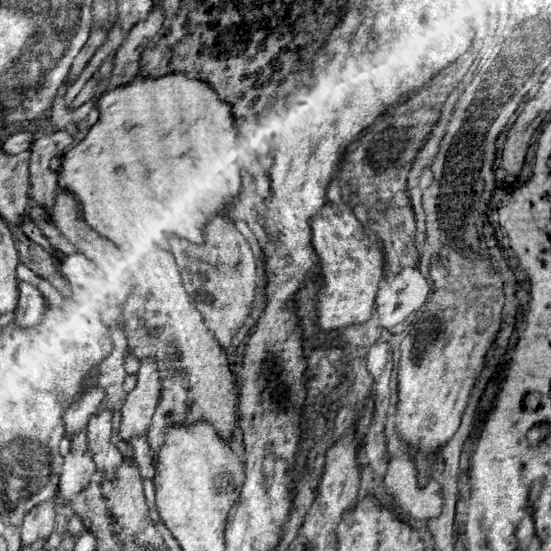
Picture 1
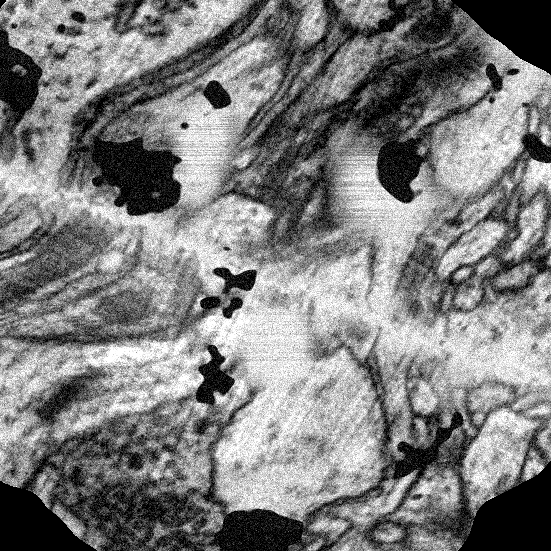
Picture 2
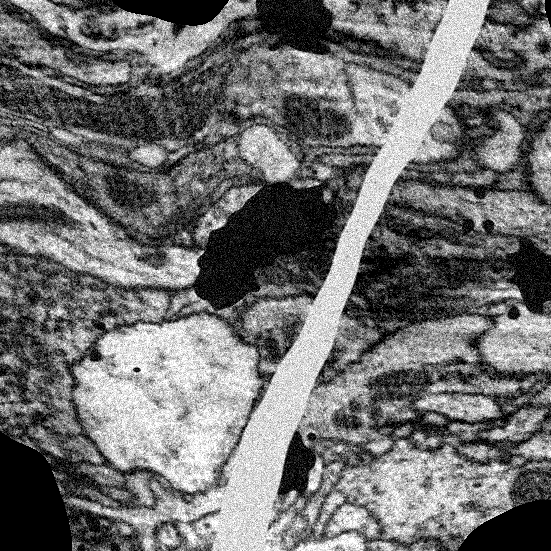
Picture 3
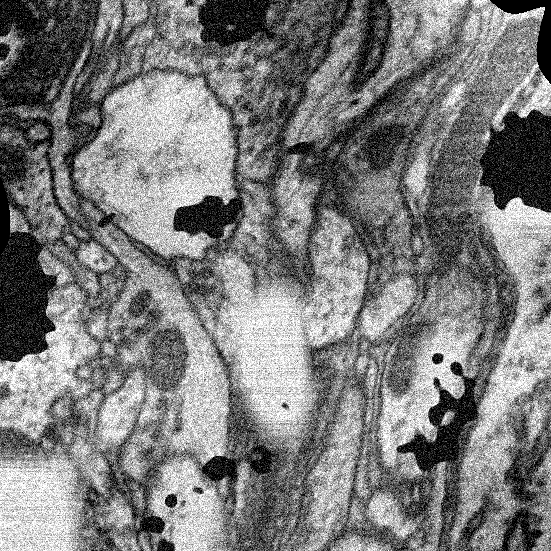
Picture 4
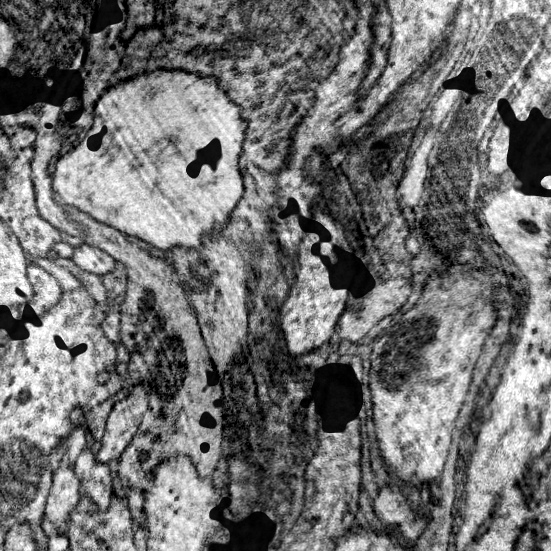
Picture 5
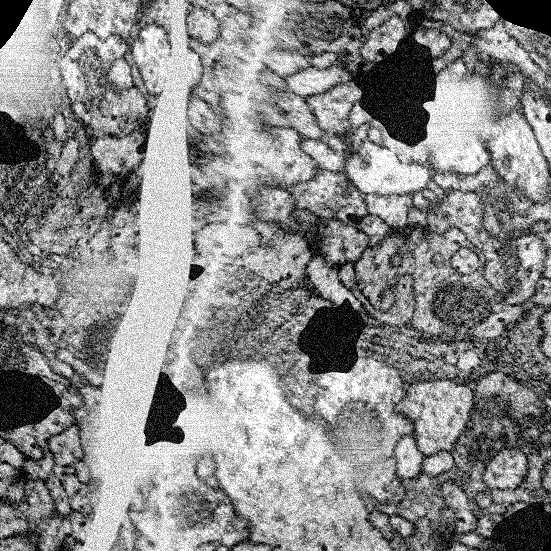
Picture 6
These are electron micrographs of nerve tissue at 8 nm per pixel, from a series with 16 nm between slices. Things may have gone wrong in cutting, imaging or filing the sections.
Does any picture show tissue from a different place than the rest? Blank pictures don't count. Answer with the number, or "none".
6

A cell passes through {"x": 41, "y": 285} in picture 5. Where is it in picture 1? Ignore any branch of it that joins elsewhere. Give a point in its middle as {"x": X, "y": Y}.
{"x": 32, "y": 305}

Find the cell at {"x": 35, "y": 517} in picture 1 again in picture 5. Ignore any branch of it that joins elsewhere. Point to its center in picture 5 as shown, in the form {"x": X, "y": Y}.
{"x": 20, "y": 544}

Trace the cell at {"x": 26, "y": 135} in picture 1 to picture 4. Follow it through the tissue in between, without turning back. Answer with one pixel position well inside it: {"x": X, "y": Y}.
{"x": 40, "y": 132}

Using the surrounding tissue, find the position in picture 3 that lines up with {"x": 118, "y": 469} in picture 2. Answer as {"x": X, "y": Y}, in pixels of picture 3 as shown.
{"x": 14, "y": 292}

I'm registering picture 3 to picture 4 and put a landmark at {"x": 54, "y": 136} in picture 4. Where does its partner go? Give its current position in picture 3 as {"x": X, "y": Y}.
{"x": 169, "y": 518}

